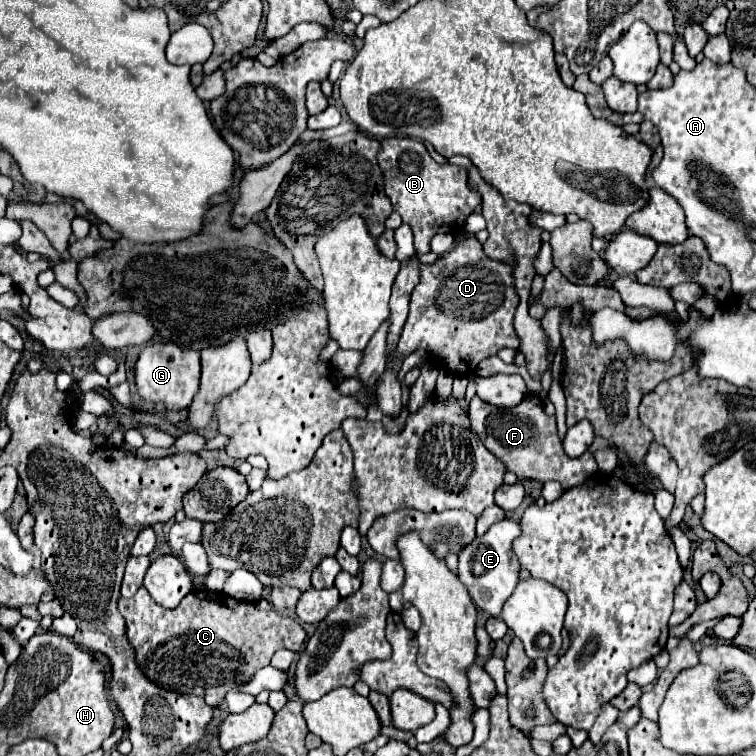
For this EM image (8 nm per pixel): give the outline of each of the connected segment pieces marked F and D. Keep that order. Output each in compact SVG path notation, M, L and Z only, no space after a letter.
M529 394L519 406L511 410L491 406L475 396L469 404L469 418L471 428L477 432L487 450L503 460L505 468L509 472L515 472L519 480L557 480L565 490L569 490L571 486L579 486L597 474L597 462L591 452L585 452L585 456L579 458L565 456L565 450L557 436L555 416L549 416L545 412L543 400L537 394Z
M467 236L459 240L453 250L439 256L435 264L421 266L421 280L411 294L411 310L407 322L403 324L397 346L391 352L389 364L397 366L399 358L407 358L415 350L425 350L429 354L437 354L435 362L441 368L447 368L451 374L457 374L457 370L461 370L461 376L469 376L477 372L477 366L483 358L497 354L505 346L509 348L519 346L519 338L513 328L515 308L517 308L517 298L511 288L511 268L503 262L487 260L477 238Z

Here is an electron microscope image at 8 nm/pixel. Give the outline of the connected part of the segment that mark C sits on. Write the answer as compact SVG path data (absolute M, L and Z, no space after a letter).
M145 588L133 598L119 600L119 612L127 622L127 638L135 648L141 672L157 686L179 694L203 696L217 708L229 690L239 690L257 670L269 664L279 648L303 648L305 630L287 614L271 608L269 600L245 602L223 592L191 592L173 610L159 606Z

